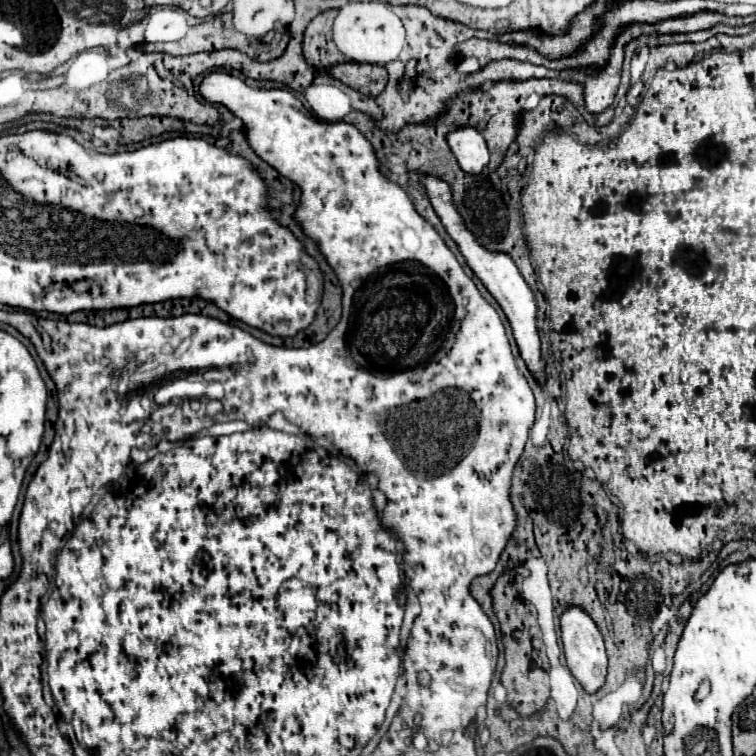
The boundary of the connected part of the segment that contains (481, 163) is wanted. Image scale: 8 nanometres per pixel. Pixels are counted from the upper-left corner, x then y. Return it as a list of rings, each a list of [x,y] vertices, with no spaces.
[[[462,127],[462,129],[452,131],[448,135],[448,145],[450,145],[460,169],[466,175],[480,175],[490,163],[490,153],[488,153],[486,141],[472,127]]]

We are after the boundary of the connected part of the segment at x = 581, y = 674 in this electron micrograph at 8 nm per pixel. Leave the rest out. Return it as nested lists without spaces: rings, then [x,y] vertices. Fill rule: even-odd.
[[[568,607],[564,611],[564,615],[560,617],[560,629],[562,629],[562,643],[564,643],[564,655],[566,655],[568,669],[578,679],[578,683],[582,685],[582,689],[586,693],[590,693],[590,695],[596,693],[606,681],[606,665],[608,665],[604,641],[602,641],[602,635],[600,635],[596,623],[580,607]]]

